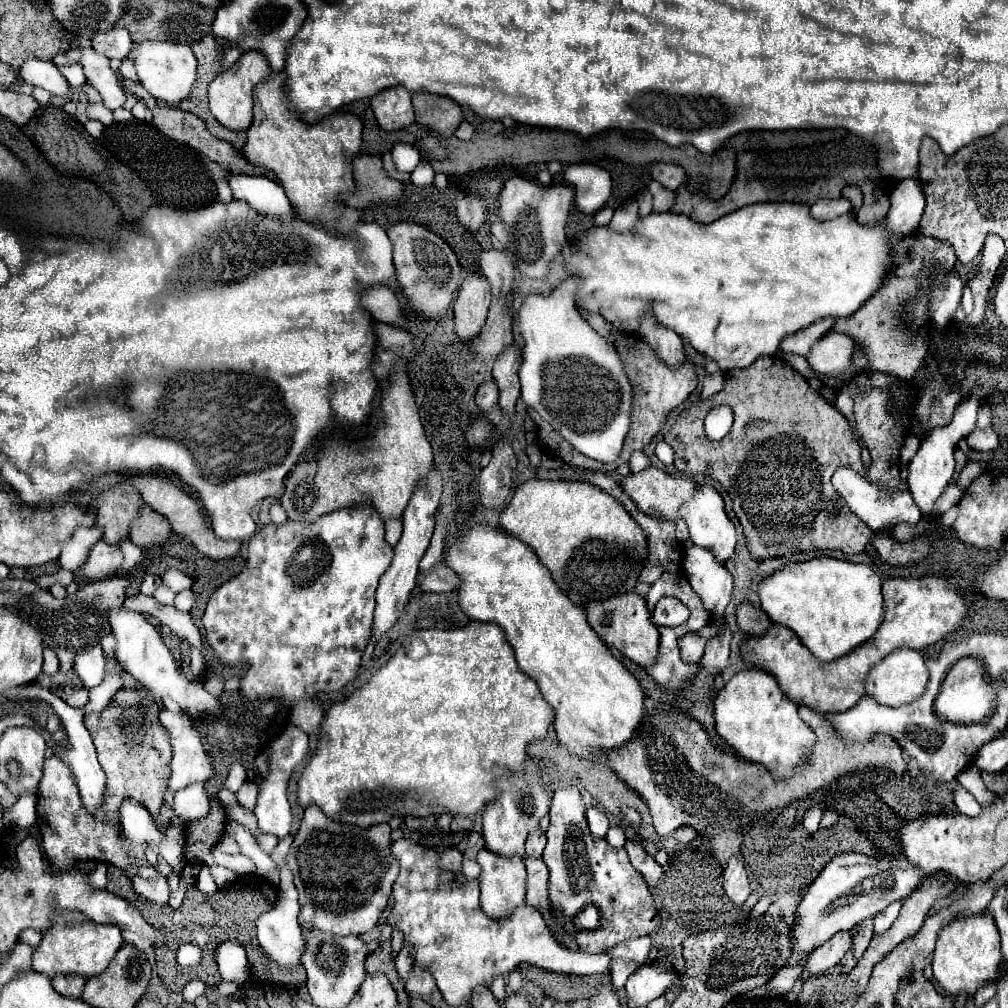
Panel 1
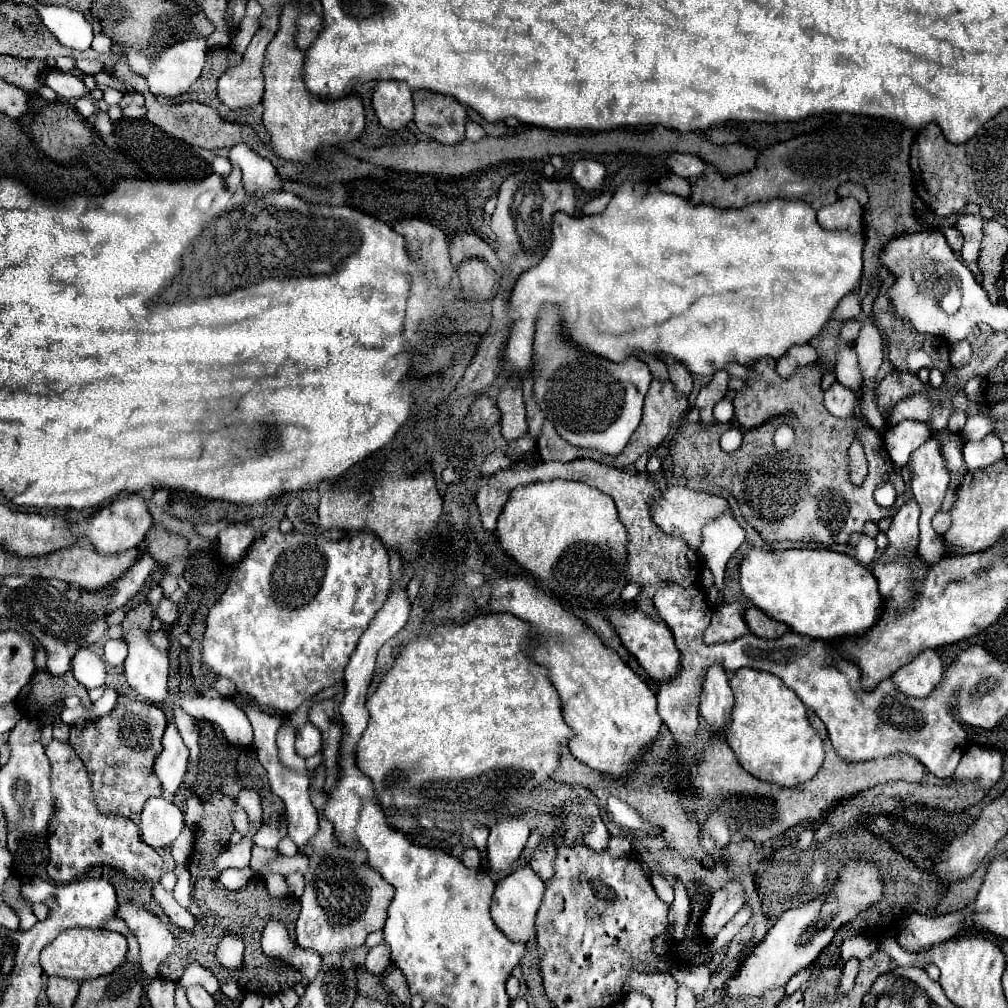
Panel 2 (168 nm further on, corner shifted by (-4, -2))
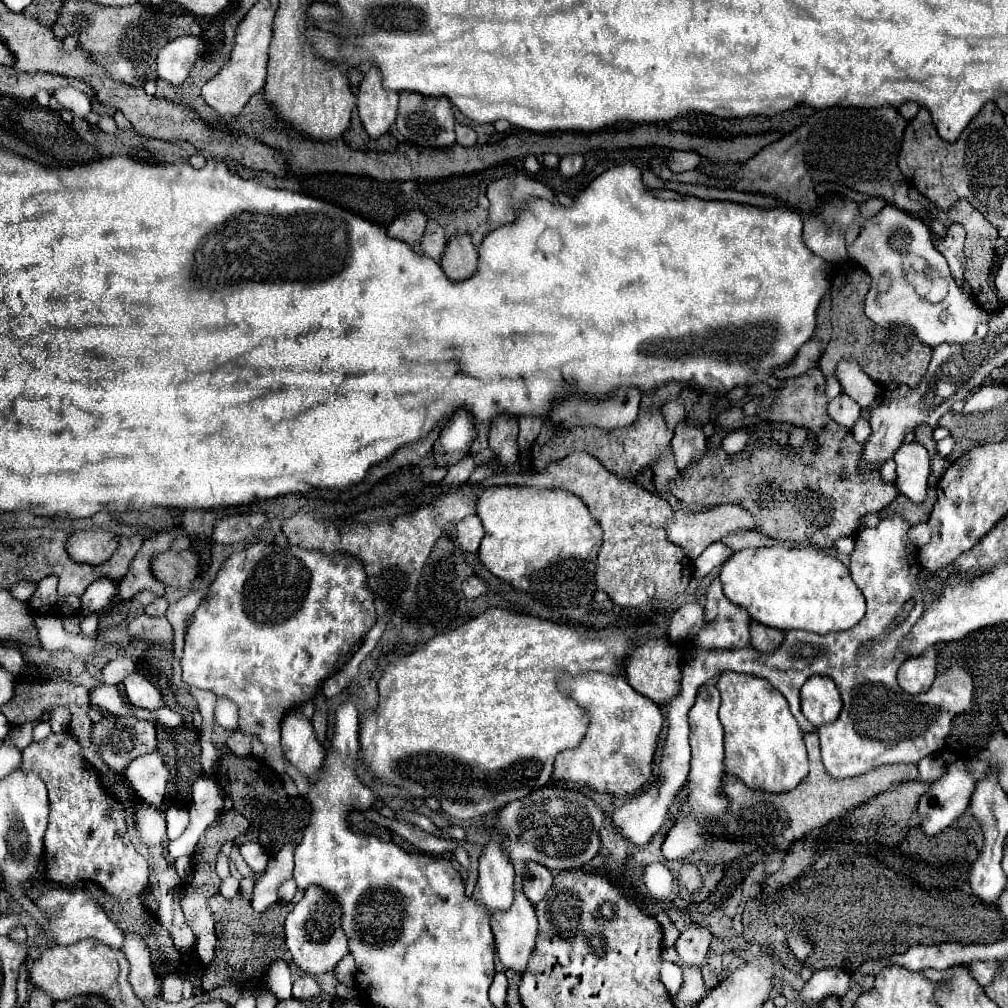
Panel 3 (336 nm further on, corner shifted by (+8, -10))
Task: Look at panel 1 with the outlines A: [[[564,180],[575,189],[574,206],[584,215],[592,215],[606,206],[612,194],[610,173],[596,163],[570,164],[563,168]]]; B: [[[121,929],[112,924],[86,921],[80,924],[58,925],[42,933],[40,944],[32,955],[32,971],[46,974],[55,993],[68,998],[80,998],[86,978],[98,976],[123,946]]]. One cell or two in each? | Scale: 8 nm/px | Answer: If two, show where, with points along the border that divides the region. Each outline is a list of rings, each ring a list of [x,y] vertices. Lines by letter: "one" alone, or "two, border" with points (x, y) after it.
A: one
B: two, border (49, 978), (63, 973), (78, 974), (85, 979)

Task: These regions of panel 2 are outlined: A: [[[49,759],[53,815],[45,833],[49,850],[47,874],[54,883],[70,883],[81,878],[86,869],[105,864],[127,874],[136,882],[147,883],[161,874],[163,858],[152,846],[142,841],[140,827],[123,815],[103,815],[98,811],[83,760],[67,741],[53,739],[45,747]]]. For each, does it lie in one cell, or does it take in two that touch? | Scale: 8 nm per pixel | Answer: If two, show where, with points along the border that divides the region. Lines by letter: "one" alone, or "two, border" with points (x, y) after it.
A: one

